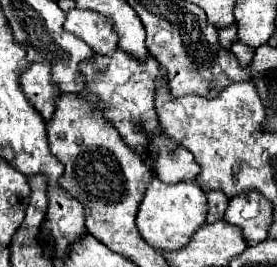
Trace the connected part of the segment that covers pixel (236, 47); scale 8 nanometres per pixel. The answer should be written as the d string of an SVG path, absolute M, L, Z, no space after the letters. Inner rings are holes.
M235 41L231 45L231 53L237 57L237 61L241 61L241 65L249 65L251 59L253 59L253 55L255 55L255 49L243 45L241 41Z

